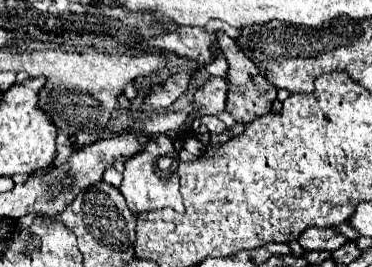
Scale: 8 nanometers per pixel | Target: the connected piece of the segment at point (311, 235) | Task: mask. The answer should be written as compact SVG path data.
M310 227L300 237L300 245L306 251L336 251L346 241L348 239L332 227Z

